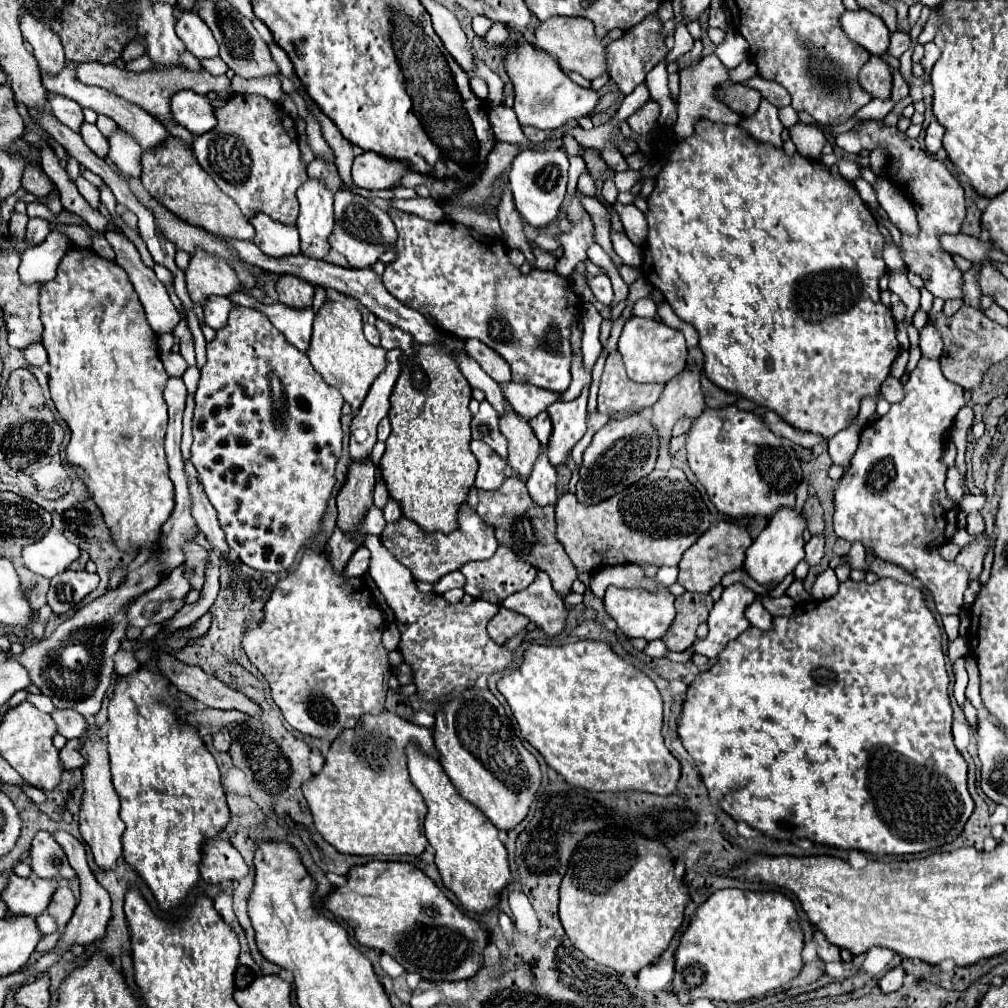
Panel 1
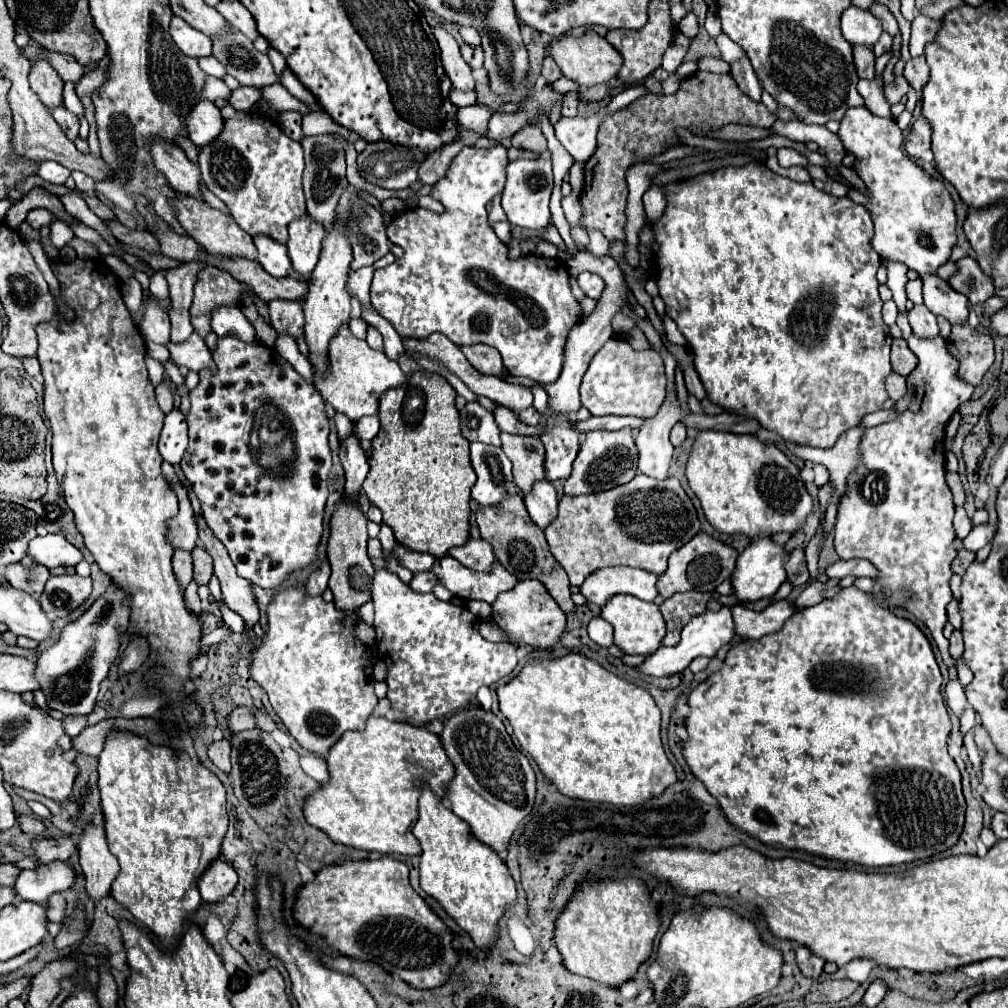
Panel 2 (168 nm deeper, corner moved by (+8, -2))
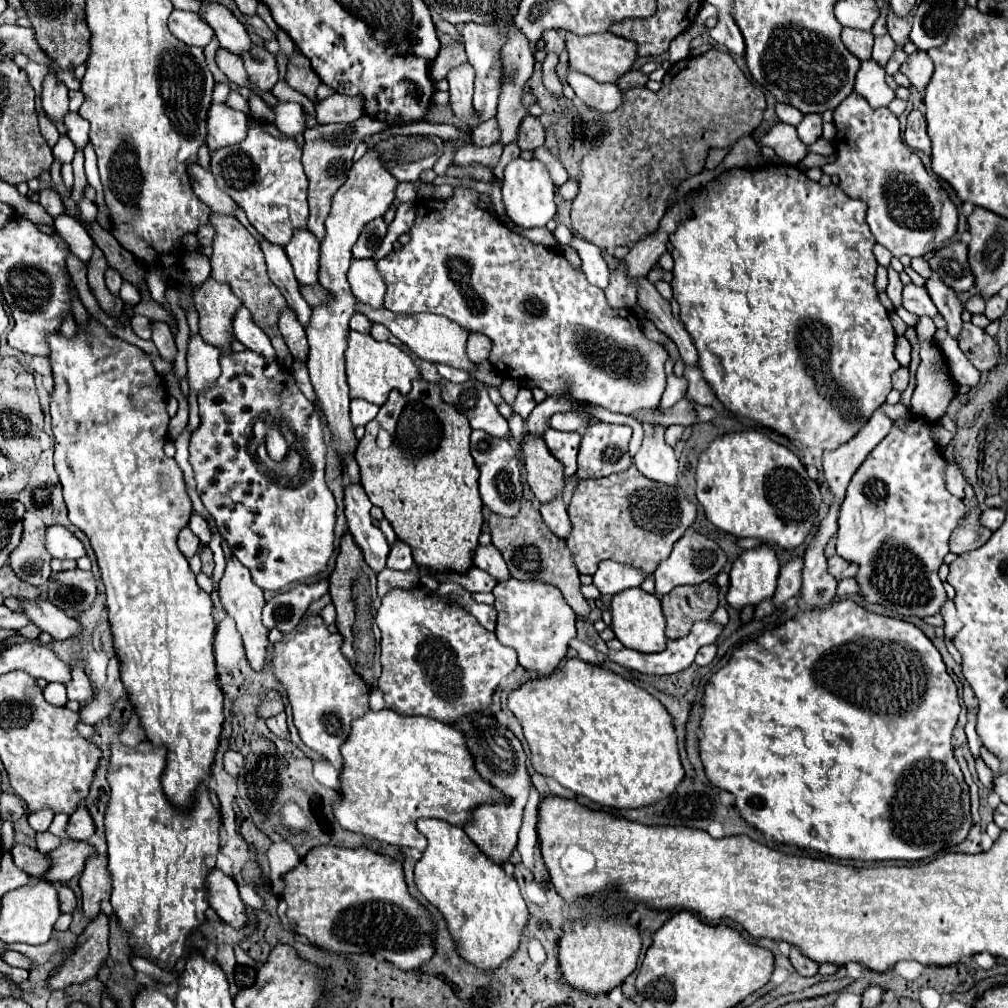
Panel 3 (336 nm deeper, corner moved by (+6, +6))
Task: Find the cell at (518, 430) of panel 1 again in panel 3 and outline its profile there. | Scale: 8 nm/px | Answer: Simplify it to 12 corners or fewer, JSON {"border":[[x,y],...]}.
{"border":[[542,437],[520,449],[528,485],[540,503],[562,495],[564,469]]}

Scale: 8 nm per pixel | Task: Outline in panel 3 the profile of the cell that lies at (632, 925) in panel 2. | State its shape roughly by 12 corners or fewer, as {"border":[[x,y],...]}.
{"border":[[626,917],[574,921],[560,937],[562,979],[608,993],[642,949]]}

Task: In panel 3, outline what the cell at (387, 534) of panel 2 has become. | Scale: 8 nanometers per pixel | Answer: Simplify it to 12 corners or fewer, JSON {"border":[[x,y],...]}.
{"border":[[396,541],[390,547],[388,567],[406,571],[414,567],[412,551]]}

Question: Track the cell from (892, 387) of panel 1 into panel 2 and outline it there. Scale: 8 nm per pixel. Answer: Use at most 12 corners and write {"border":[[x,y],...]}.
{"border":[[898,373],[886,379],[888,397],[896,403],[906,395],[906,379]]}

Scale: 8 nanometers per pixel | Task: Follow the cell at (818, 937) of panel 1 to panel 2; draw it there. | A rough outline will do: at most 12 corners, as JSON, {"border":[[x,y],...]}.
{"border":[[808,947],[796,949],[796,961],[806,977],[820,977],[824,959]]}

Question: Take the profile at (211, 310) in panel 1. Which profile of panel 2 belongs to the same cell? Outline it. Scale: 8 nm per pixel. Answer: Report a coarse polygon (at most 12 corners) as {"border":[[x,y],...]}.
{"border":[[220,305],[212,311],[212,331],[256,341],[240,307]]}

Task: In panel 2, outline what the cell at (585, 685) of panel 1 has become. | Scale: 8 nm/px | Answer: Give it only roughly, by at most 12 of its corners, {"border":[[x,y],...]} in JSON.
{"border":[[582,653],[498,687],[562,795],[638,805],[676,783],[652,695]]}

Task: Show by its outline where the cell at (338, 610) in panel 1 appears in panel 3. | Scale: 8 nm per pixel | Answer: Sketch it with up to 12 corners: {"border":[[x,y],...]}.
{"border":[[318,615],[274,645],[302,741],[342,771],[366,683]]}

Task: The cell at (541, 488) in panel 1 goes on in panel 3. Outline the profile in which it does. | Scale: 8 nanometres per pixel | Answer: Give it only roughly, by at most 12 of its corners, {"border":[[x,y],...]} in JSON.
{"border":[[562,497],[540,507],[550,531],[566,539],[570,519]]}

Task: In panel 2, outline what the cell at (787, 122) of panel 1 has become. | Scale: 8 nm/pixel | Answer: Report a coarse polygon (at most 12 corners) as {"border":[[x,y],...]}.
{"border":[[696,71],[604,119],[584,229],[624,239],[626,169],[692,133],[776,117],[732,75]]}

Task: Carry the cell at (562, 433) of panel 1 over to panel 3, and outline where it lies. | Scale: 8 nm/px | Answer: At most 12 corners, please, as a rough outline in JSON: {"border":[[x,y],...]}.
{"border":[[549,427],[550,453],[564,463],[566,477],[576,473],[580,435]]}

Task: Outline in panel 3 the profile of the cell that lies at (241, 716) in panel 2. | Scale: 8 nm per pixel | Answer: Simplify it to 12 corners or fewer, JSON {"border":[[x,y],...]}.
{"border":[[270,691],[264,697],[258,715],[262,719],[284,711],[282,695]]}

